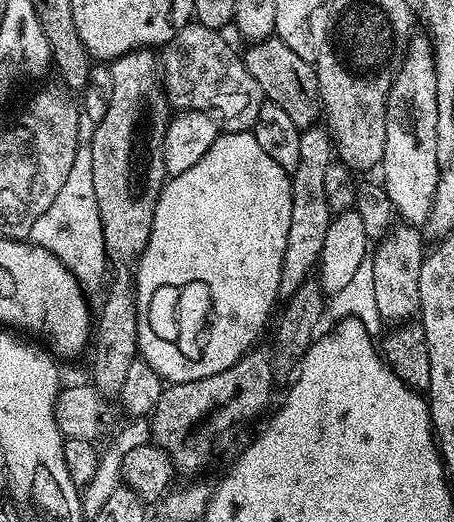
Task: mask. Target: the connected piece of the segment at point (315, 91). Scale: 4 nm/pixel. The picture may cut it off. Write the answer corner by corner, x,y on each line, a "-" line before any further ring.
276,36
254,42
248,49
249,51
244,51
243,54
245,67
247,72
251,72
251,76
255,76
262,95
268,101
279,104
279,108
287,112
288,118
301,131
318,125
323,114
323,107
314,63
303,60
303,56
291,52
291,48
287,48
287,44
283,44
283,40

